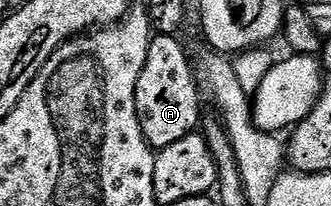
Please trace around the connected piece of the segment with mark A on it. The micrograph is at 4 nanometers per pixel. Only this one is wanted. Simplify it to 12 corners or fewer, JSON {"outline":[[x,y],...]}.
{"outline":[[171,34],[151,40],[135,88],[157,152],[203,118],[199,78]]}

